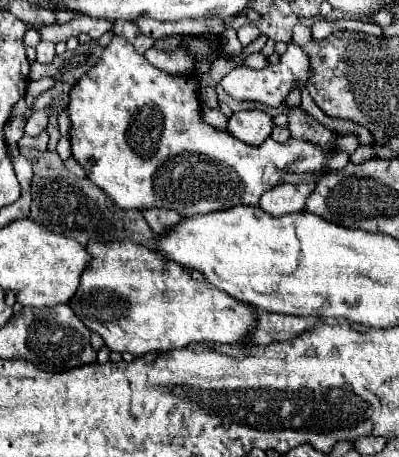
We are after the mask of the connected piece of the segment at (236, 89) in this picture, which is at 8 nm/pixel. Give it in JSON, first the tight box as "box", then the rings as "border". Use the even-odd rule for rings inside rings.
{"box":[222,41,312,107],"border":[[[290,41],[286,53],[280,57],[278,65],[266,65],[260,71],[248,69],[248,67],[242,65],[242,67],[230,71],[222,79],[222,87],[234,99],[260,101],[262,105],[268,105],[268,107],[280,107],[280,105],[284,105],[284,101],[290,95],[290,91],[294,91],[294,89],[300,91],[302,87],[306,87],[306,83],[308,83],[310,77],[312,77],[312,69],[310,69],[310,57],[308,57],[308,53],[300,45],[296,45],[294,41]]]}

